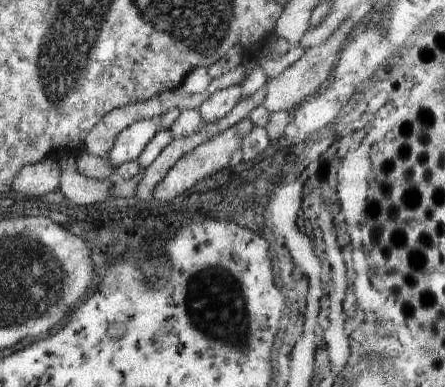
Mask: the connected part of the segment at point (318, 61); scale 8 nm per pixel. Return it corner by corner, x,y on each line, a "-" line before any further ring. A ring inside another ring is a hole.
349,17
340,25
341,29
339,31
335,30
322,44
307,48
297,63
287,67
279,77
267,81
262,106
269,113
290,113
298,105
301,105
303,101
321,90
325,83
331,79
340,58
339,49
341,49
341,43
343,43
354,25
356,25
356,18

